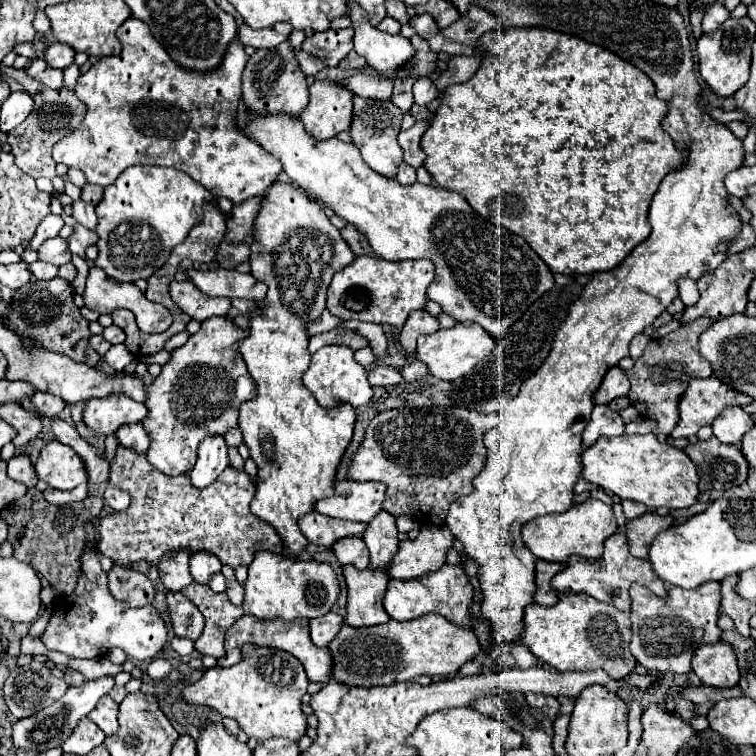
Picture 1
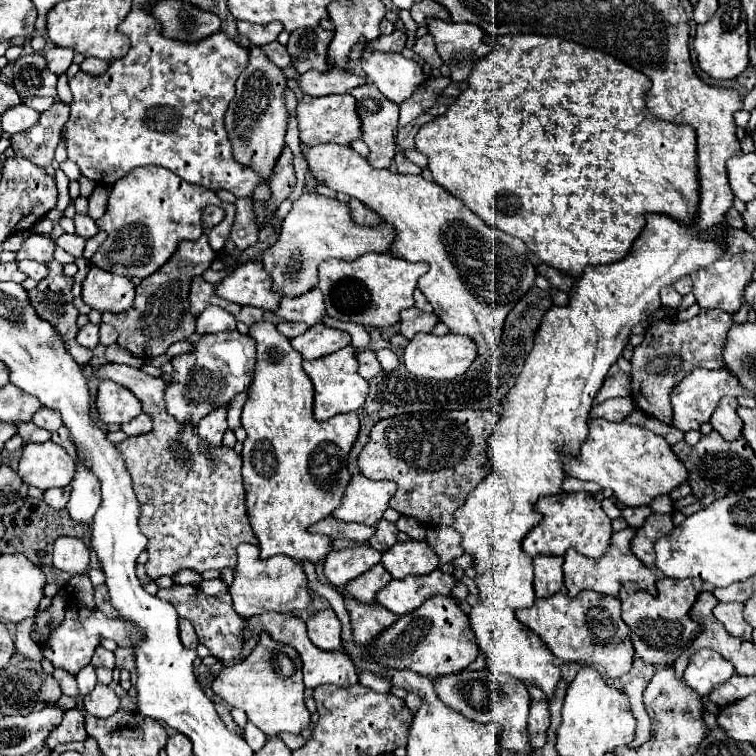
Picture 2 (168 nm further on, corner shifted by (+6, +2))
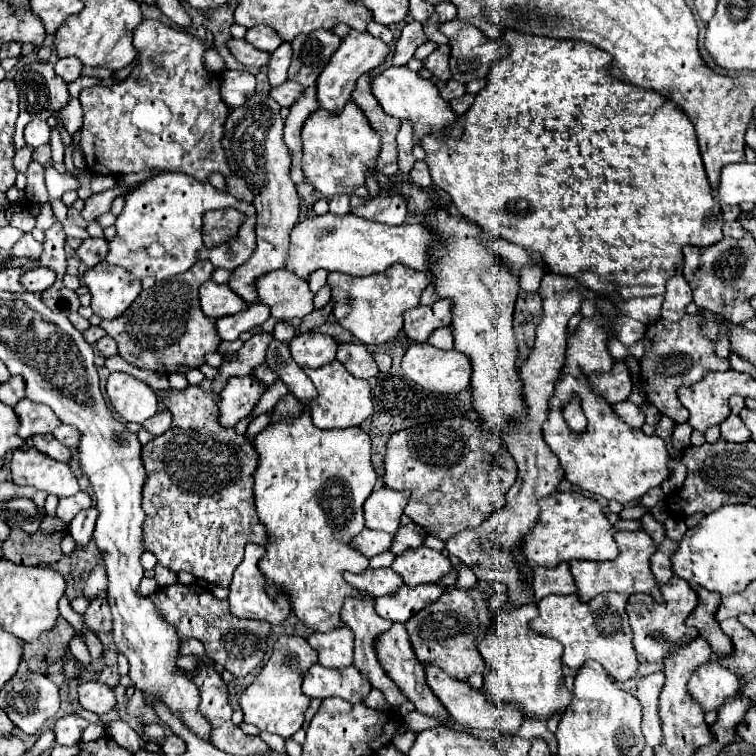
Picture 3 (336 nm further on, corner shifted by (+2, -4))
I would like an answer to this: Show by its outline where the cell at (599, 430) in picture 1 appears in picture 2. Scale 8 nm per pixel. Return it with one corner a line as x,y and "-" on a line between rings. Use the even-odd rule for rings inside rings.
615,397
609,401
603,401
601,405
591,409
591,417
601,417
607,421
625,421
629,413
635,409
633,397

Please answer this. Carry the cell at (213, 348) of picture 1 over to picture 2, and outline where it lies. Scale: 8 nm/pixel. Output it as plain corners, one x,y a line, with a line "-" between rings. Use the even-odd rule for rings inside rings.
239,331
203,335
201,341
195,343
193,353
177,355
171,363
175,373
165,391
167,411
177,417
177,421
199,423
207,413
229,405
237,393
249,387
255,371
255,341

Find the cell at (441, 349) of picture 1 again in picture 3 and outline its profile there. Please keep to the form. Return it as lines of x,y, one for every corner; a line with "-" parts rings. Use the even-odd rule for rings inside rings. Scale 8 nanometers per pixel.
413,343
407,349
407,353
401,361
401,367
411,381
415,381
417,385
421,385
433,393
457,393
457,391
469,387
469,383
471,383
471,359
467,359
467,355
463,355
455,349
443,351
429,343
421,343
421,345

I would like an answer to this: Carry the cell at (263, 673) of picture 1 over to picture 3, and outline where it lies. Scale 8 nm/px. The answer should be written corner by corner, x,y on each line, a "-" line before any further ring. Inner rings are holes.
281,635
263,671
255,677
255,681
239,697
239,707
245,713
243,721
257,725
261,731
275,733
283,739
293,737
293,733
301,729
305,721
305,711
311,703
311,699
303,695
301,683
303,683
303,675
315,661
317,661
317,651
313,651
313,647
309,647
309,643
303,637

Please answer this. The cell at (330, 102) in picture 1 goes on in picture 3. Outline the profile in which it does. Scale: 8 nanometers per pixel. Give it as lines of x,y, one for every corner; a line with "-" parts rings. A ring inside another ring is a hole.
349,101
339,115
325,109
313,111
301,131
303,141
303,173
305,179
313,183
323,197
333,197
339,193
353,193
365,183
365,169
375,167
379,155
379,135
369,125
357,103

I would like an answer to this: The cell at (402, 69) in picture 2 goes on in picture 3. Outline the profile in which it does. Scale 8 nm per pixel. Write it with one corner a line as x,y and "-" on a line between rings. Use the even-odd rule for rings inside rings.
409,67
385,69
383,73
379,73
371,81
371,87
373,87
373,95
377,97
379,105
387,111
387,115
397,117
397,119
411,119
413,121
417,141
423,139
423,135
437,133
437,131
445,131
445,133
451,133
451,135
461,133
459,129
449,129
449,131
445,129
445,127
449,127
457,121
457,115
451,111
449,103
441,99
439,89
429,79
423,79
421,75
417,75

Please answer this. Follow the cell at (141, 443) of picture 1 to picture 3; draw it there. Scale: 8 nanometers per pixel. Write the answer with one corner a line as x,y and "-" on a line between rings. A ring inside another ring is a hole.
167,411
157,413
157,415
149,417
147,421
143,421
143,429
145,429
145,431
149,431
153,437
163,435
169,427
171,427
171,419
169,419
169,413
167,413

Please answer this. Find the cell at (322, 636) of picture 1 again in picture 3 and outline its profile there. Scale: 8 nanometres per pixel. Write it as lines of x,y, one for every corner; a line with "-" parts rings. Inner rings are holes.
347,625
327,633
313,633
307,641
319,653
319,663
323,667
343,669
353,663
353,633

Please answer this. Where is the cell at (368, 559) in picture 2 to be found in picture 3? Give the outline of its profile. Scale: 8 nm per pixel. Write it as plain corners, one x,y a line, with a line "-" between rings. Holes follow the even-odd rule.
381,567
381,569
367,569
363,573
343,573
345,581
361,591
369,591
373,597
381,595
391,595
403,585
403,579
391,569
391,567

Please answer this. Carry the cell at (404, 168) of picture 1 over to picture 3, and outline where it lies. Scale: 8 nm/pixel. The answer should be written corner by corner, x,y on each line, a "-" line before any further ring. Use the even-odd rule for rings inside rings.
415,161
415,167
409,173
409,177
419,187
429,187
431,185
431,175
429,175
429,169
427,169
425,161

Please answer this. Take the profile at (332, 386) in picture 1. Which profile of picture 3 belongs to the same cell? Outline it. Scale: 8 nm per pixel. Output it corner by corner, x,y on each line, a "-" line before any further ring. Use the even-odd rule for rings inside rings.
331,361
325,367
317,369
305,369
307,377
313,381
317,387
317,399
311,403
311,419
313,425
319,429
345,429
345,427
355,427
361,425
371,413
373,413
373,403
371,403
371,387
367,379
357,379
345,371
345,365
341,361

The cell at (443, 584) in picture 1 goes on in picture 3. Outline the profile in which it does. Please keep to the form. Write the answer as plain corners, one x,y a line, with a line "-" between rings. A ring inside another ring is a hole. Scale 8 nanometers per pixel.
431,583
431,585
419,585
419,587
401,587
393,595
375,599
375,611
389,619
389,621
399,621
405,623
409,621
417,611
423,607
435,603
443,595
445,587

